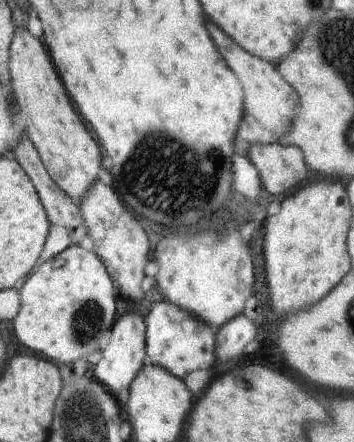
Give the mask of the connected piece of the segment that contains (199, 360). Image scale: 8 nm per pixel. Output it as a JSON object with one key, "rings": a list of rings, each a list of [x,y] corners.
{"rings":[[[167,299],[152,304],[147,314],[146,364],[161,365],[176,377],[185,379],[190,372],[207,370],[215,362],[215,332],[202,320]]]}

